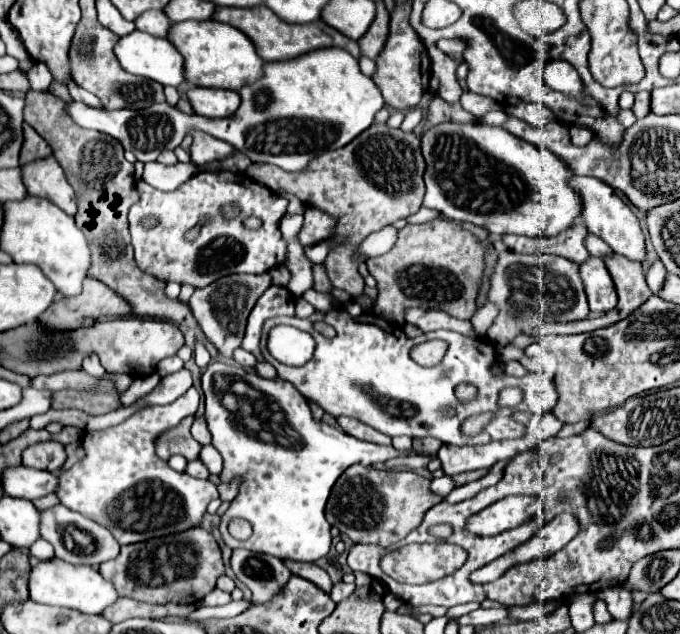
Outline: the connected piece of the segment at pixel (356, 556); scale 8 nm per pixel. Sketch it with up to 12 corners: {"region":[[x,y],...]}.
{"region":[[353,544],[347,562],[385,582],[379,562],[385,548],[377,544]]}

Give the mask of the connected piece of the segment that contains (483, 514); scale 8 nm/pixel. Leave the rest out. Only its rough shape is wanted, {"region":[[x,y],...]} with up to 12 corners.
{"region":[[509,496],[469,516],[465,532],[495,536],[539,514],[543,500]]}

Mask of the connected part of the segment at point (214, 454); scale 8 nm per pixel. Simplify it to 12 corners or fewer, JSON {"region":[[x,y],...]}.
{"region":[[203,446],[199,458],[219,476],[223,458],[213,446]]}

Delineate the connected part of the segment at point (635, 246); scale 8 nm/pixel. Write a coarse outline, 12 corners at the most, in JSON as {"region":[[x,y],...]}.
{"region":[[573,176],[583,220],[615,254],[643,264],[645,236],[617,192]]}

